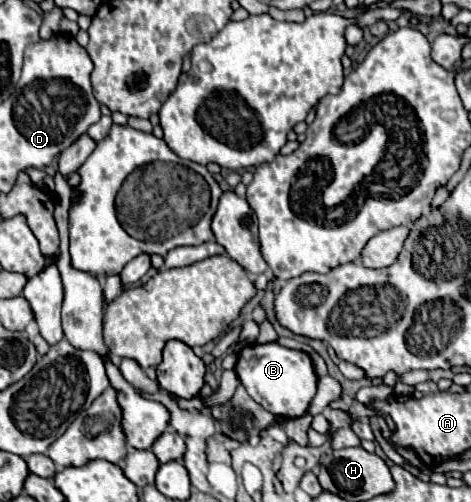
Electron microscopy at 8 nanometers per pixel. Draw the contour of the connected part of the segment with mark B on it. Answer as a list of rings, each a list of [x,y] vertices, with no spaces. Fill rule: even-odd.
[[[278,342],[244,346],[238,352],[236,374],[252,400],[256,400],[268,412],[282,416],[282,418],[302,416],[308,410],[308,406],[316,394],[318,378],[314,374],[310,356],[300,350],[284,348]]]

